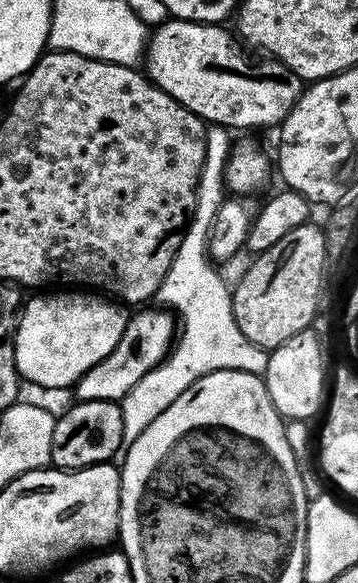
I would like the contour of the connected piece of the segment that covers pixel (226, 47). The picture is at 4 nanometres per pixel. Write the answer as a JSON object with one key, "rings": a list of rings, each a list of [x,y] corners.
{"rings":[[[165,18],[148,37],[143,52],[144,71],[175,102],[187,106],[210,125],[226,130],[280,125],[301,96],[301,77],[268,54],[262,55],[262,60],[252,60],[244,52],[242,41],[229,32],[221,24]]]}

